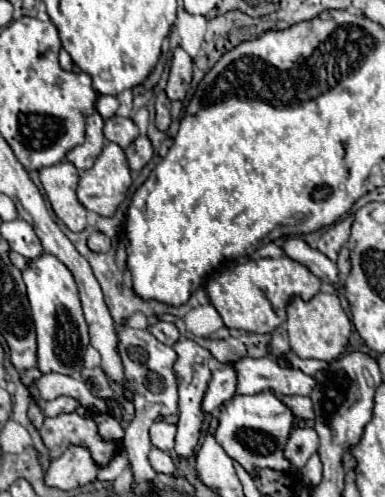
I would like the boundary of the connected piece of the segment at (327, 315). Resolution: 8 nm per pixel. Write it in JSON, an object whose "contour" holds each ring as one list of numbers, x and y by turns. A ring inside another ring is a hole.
{"contour":[[319,292,309,302,295,300,287,308,287,332,289,332,289,344,293,354,299,358,315,358,315,360,337,360,349,344,351,334,351,322,347,314,343,312,339,298,335,294]]}

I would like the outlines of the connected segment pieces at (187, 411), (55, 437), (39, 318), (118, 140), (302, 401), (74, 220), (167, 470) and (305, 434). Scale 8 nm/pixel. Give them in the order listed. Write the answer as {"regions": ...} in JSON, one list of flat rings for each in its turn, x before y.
{"regions":[[[179,340,173,350,177,352,177,362,175,362,175,374,179,376,179,424,177,424,177,438,175,438,175,448,173,454,177,458,189,458,199,442,201,436,201,424,205,420,205,412,201,408,207,384,211,380,211,370,209,370,209,360,213,358,211,352,203,346,199,346,193,340]],[[75,412,71,414,59,414,55,418,45,418,41,428,41,438,45,448,49,450,51,460,59,458,69,446,83,446,91,452,91,458,97,466,107,466,117,448,119,442,103,440,97,432,97,422,89,416,79,416]],[[47,252,35,260,29,260,29,266,21,274,27,286,31,318,37,330,37,368,43,374,59,372,67,376,79,376,83,368,83,352,89,346,89,334,73,274,69,274,63,262]],[[111,116,105,120,103,126,103,134,109,142,119,144,121,148,127,148,133,138,137,138,139,128,135,126,135,122,131,118,123,118,123,116]],[[301,396,301,398,281,398,281,400,289,402,289,406,293,406,293,414,297,414,297,418,305,418,305,422,311,420,311,418,315,418,311,398]],[[59,162,55,166,43,168,39,172,41,184,45,188,45,194,51,202,53,212,57,218,73,232,81,232,87,222,85,214,87,210,77,198,77,182,79,182,79,170,71,162]],[[153,448,153,450,150,450,149,462,151,462,151,466,153,466,155,472,167,474,167,476,171,476,171,474,175,472,175,464,173,464,171,456,169,456,167,452,159,450,159,448]],[[293,430,293,434,289,436,289,446,285,448,285,456,293,462,291,472,299,472,299,468,305,466,305,462,309,460,309,456,313,452,317,452,317,434,315,430]]]}

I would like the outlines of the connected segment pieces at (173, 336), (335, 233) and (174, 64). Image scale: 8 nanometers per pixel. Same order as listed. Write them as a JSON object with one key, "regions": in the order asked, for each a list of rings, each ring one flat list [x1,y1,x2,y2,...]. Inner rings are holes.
{"regions":[[[159,320,155,326,149,328,149,332,151,332,159,342,163,342,165,346,173,346,173,344,179,340,179,330,177,330,175,324,171,324,171,322]],[[351,216,347,220,341,220,337,224,333,224,333,228,329,228,321,238,319,238,319,244,317,244,317,250,323,252,331,262,337,260,337,254,341,250,341,246,347,242,349,238,349,228,351,228]],[[177,46,173,50,169,80,167,80,167,88,165,88,169,100,183,100,185,98,185,94,191,86,191,76,193,76,193,60,181,46]]]}

